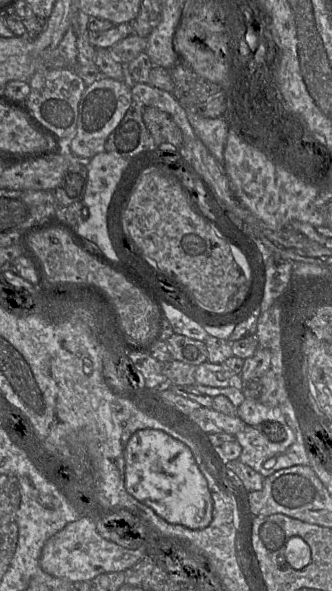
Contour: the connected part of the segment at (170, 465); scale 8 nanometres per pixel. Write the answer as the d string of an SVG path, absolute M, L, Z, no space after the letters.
M142 429L130 437L125 447L125 488L168 523L200 530L212 521L213 499L191 450L163 431Z

